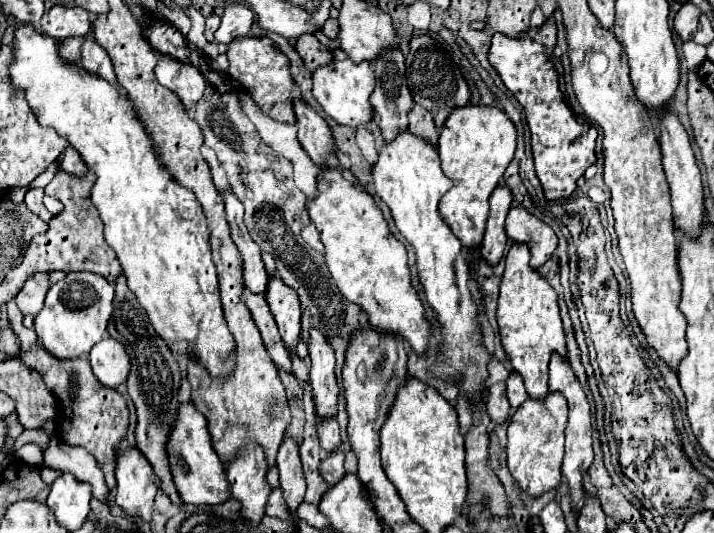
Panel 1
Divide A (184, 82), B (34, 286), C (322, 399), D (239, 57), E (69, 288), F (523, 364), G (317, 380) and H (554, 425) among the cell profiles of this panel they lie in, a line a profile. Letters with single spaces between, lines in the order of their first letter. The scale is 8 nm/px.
A
B
C G
D
E
F
H

